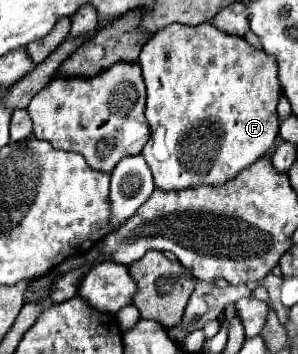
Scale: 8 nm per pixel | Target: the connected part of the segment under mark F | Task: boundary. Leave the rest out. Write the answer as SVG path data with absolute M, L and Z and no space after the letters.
M209 22L199 26L171 24L145 42L139 64L147 84L145 116L151 126L151 138L141 154L159 190L185 190L201 184L219 186L273 148L279 134L277 102L281 98L277 60L247 44L245 38L223 34Z

